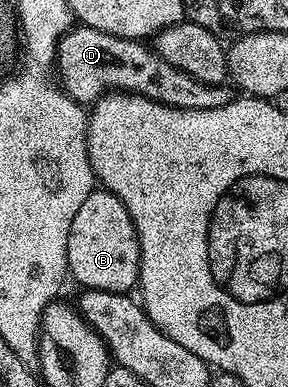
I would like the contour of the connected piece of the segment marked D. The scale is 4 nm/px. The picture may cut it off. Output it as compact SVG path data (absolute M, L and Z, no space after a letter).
M80 24L74 25L57 41L55 74L61 89L74 102L82 104L92 104L107 94L120 92L138 94L171 108L206 110L223 108L231 104L235 97L232 85L216 86L195 80L195 76L175 68L175 64L167 64L167 60L163 60L163 56L144 41L111 36Z

